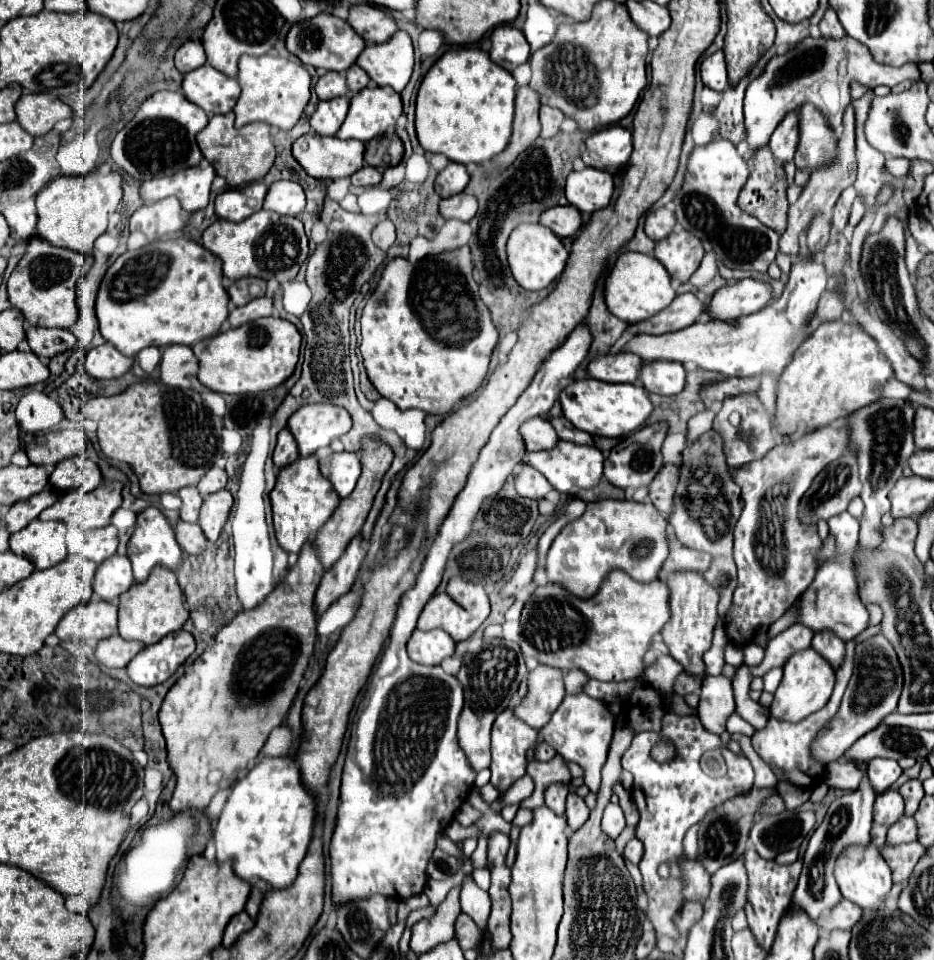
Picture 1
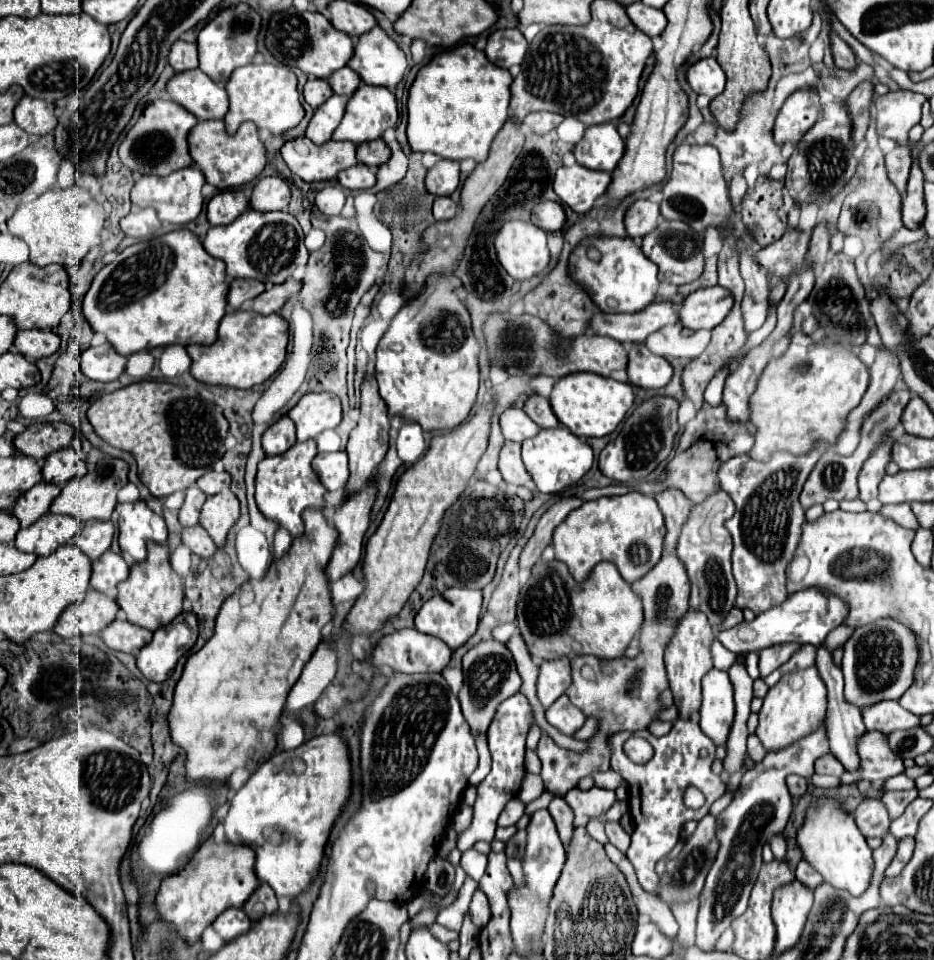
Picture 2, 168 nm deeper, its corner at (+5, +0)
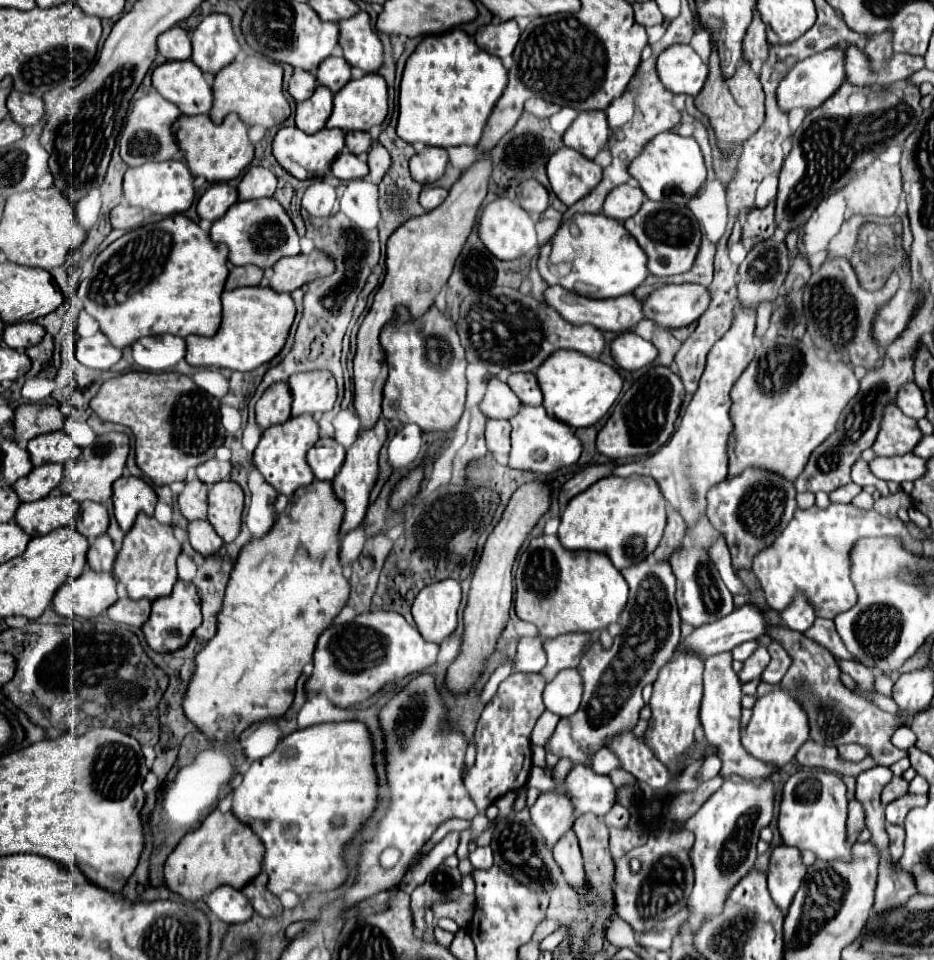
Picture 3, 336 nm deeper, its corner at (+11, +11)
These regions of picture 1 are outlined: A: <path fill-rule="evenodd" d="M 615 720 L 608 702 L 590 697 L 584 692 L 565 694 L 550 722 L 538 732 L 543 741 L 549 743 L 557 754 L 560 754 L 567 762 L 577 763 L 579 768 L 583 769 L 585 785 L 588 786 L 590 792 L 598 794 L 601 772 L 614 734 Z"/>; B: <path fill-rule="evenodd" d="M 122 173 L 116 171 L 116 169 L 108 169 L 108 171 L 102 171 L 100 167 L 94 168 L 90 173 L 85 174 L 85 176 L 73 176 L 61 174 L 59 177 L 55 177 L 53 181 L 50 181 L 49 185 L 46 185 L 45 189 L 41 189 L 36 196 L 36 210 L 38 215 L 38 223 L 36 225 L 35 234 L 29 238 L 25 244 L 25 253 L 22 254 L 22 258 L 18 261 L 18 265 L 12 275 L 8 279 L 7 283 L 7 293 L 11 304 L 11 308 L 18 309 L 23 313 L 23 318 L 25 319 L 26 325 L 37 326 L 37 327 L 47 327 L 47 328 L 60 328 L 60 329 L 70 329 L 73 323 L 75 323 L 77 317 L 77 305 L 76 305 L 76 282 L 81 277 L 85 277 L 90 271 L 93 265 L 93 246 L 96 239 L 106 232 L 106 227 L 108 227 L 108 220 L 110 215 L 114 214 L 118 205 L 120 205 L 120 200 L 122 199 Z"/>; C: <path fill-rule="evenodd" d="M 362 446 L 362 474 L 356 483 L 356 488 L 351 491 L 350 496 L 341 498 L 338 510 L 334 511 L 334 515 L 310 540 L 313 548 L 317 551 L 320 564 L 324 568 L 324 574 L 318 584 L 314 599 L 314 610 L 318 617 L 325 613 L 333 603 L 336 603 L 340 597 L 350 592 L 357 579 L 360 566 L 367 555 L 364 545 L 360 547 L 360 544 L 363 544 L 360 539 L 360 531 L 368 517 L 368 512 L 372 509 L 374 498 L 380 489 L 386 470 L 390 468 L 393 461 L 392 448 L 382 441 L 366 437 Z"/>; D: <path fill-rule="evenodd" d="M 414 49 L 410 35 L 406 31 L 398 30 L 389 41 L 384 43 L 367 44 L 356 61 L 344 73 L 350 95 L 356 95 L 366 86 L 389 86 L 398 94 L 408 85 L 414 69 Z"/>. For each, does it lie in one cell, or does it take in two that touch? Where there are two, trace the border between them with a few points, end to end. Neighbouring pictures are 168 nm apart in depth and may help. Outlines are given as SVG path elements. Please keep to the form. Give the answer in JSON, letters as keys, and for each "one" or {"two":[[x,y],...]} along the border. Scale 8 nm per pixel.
{"A":"one","B":{"two":[[34,234],[58,247],[71,248],[74,251],[80,252],[91,251]]},"C":{"two":[[359,538],[355,537],[347,545],[339,558],[324,573]]},"D":{"two":[[356,64],[369,76],[372,84]]}}

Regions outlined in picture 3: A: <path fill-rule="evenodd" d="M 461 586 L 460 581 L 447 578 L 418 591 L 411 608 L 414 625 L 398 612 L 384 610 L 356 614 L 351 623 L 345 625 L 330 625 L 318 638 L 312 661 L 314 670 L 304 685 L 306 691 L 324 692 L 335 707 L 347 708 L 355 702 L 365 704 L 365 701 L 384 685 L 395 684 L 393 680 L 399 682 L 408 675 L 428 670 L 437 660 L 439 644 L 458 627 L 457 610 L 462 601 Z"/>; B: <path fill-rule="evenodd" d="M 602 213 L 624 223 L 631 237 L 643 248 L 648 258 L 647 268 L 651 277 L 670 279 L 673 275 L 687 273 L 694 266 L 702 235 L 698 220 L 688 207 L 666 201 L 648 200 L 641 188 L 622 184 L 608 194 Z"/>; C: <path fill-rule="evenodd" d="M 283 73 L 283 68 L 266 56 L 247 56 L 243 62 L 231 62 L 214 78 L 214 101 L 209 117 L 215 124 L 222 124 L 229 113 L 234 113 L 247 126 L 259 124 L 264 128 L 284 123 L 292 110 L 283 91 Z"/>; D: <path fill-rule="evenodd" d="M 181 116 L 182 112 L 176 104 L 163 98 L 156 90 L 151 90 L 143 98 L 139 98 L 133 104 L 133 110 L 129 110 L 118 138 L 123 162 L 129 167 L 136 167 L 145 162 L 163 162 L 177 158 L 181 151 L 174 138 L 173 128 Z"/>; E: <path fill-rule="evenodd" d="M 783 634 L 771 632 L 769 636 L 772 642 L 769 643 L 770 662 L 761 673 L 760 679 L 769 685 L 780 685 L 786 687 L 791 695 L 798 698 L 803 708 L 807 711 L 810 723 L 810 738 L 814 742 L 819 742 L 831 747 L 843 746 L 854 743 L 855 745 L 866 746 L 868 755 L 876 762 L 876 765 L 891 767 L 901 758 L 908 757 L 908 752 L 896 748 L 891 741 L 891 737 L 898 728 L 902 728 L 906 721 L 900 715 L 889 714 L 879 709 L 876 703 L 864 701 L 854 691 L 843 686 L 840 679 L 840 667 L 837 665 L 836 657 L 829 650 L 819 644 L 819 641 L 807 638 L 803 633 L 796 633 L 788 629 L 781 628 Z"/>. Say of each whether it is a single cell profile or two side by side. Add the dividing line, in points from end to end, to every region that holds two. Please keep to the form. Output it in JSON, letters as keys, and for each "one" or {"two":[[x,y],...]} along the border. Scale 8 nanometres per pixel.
{"A":{"two":[[415,624],[416,629],[425,638],[438,645]]},"B":{"two":[[645,198],[640,208],[624,223]]},"C":"one","D":"one","E":{"two":[[772,639],[774,638],[784,648],[791,659],[790,666],[781,678],[780,684]]}}

